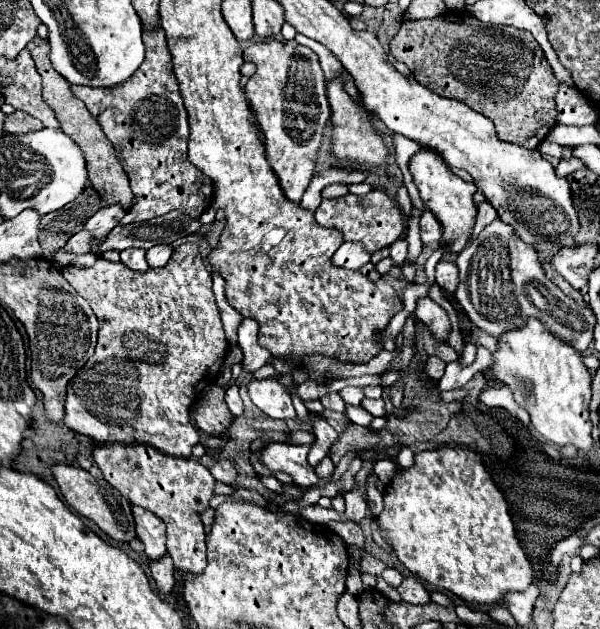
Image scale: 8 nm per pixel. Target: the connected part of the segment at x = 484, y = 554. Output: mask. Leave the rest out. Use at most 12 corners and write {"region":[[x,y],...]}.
{"region":[[476,451],[418,453],[378,519],[468,605],[534,581]]}

